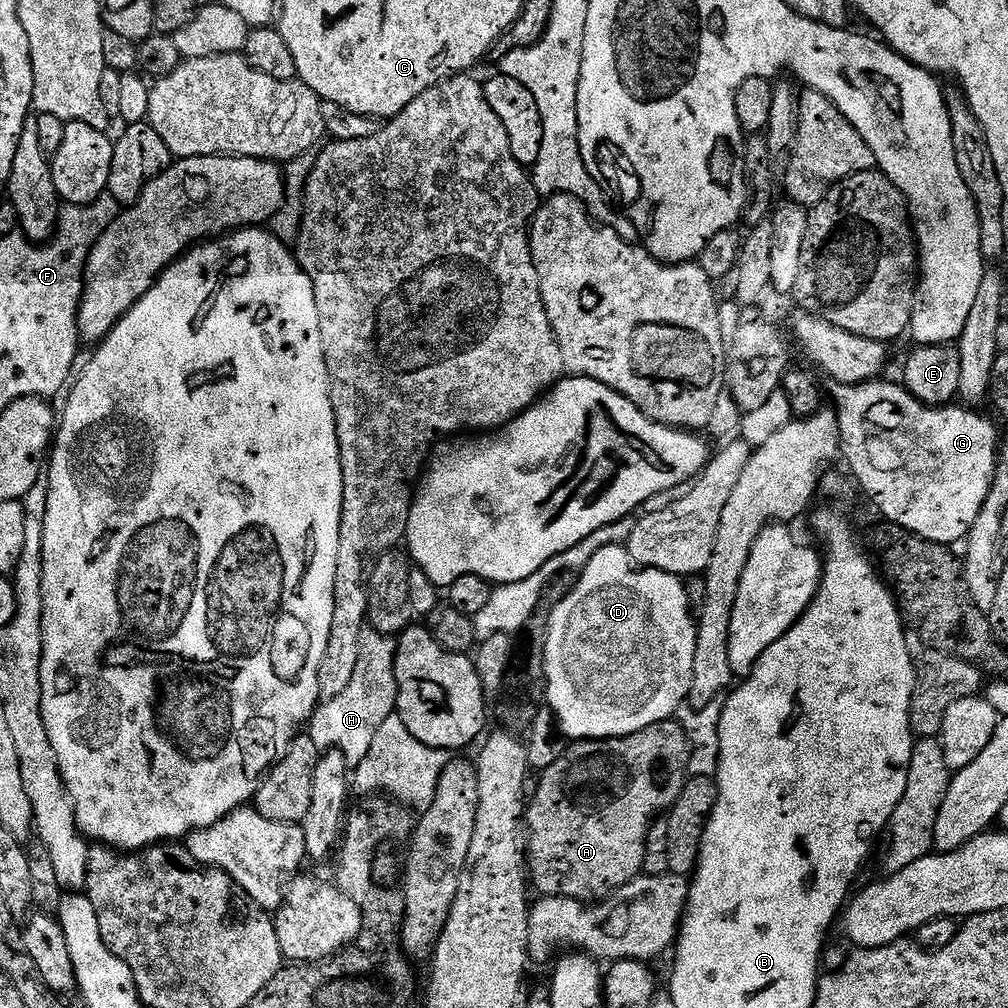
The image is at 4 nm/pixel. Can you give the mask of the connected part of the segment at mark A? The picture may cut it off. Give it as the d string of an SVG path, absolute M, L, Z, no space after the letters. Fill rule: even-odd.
M675 718L663 720L654 726L643 727L634 734L614 736L608 740L581 740L565 747L558 762L539 773L540 785L537 786L533 796L531 793L530 803L526 808L526 868L530 873L531 883L532 880L536 883L537 893L540 896L565 896L585 902L599 902L615 894L622 886L626 886L626 882L641 875L644 871L643 855L646 854L648 828L657 817L667 813L678 798L678 794L682 794L684 785L690 779L689 766L690 742L686 738L686 730L682 730L680 721Z

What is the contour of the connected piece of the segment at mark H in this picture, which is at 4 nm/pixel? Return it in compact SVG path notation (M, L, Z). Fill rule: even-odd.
M365 626L358 646L358 666L354 678L342 694L329 696L312 713L306 735L322 750L336 749L345 756L349 766L355 766L370 754L370 745L378 726L396 712L396 642L397 637L387 636Z

